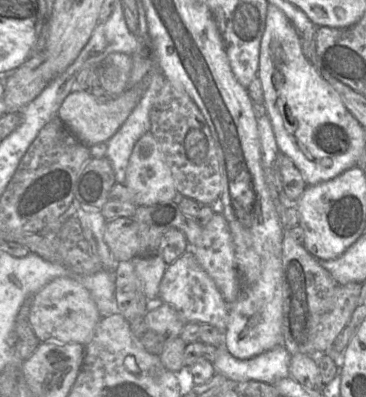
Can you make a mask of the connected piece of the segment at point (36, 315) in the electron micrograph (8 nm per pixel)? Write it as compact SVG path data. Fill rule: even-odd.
M59 277L45 285L34 295L28 321L40 342L81 343L91 340L101 321L91 293L74 279Z

